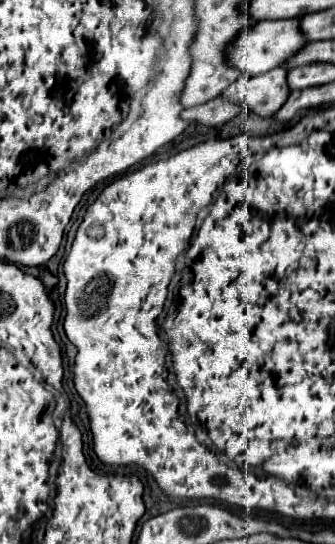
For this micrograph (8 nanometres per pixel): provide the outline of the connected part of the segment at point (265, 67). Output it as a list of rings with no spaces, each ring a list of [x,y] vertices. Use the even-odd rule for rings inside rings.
[[[294,17],[284,21],[260,21],[258,25],[244,29],[238,35],[238,39],[230,43],[230,49],[228,49],[230,63],[246,71],[248,75],[260,75],[274,67],[280,67],[282,63],[286,63],[286,59],[294,57],[298,51],[302,51],[302,47],[308,45],[308,39],[298,25],[300,25],[300,17]]]

